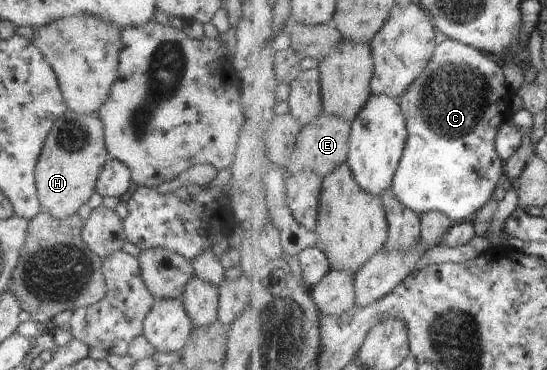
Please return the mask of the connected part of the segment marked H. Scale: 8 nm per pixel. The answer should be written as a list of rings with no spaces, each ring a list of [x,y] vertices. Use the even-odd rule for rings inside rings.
[[[67,110],[64,116],[56,118],[54,126],[48,132],[35,170],[37,196],[42,208],[48,210],[54,218],[64,219],[76,214],[78,208],[82,208],[95,193],[98,174],[109,157],[103,135],[103,124],[98,114],[74,114],[72,110]]]

